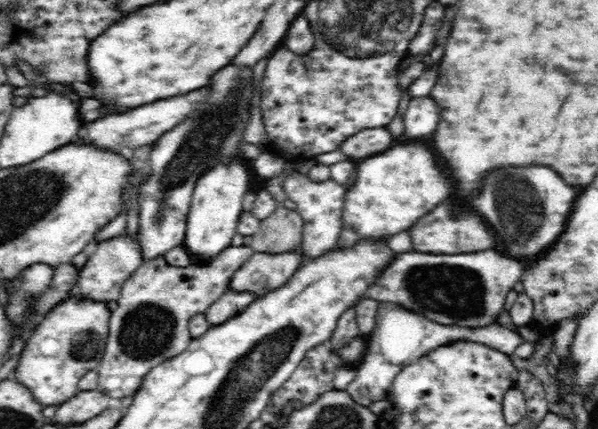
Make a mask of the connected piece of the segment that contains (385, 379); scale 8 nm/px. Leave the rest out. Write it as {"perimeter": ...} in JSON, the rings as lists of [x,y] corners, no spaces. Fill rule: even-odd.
{"perimeter":[[[379,302],[375,327],[369,333],[369,349],[365,354],[365,359],[362,359],[355,369],[355,377],[347,386],[346,392],[355,403],[367,408],[376,402],[387,402],[393,381],[403,367],[417,361],[429,351],[433,351],[435,347],[445,346],[459,340],[485,343],[485,345],[508,355],[513,353],[521,343],[524,343],[524,339],[517,331],[509,330],[501,324],[487,325],[487,327],[479,327],[479,329],[439,325],[439,323],[425,319],[423,315],[409,313],[408,309],[403,309],[395,303]],[[397,323],[399,323],[399,327],[393,327]]]}

